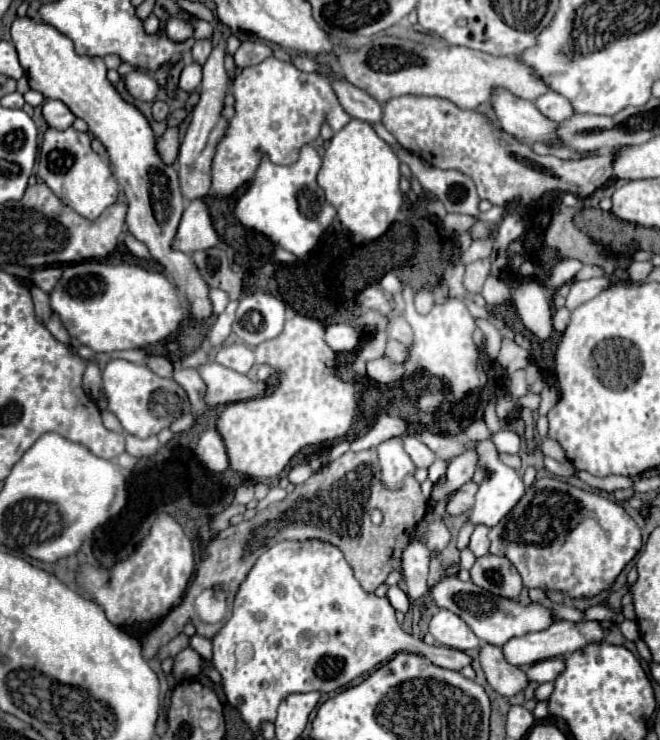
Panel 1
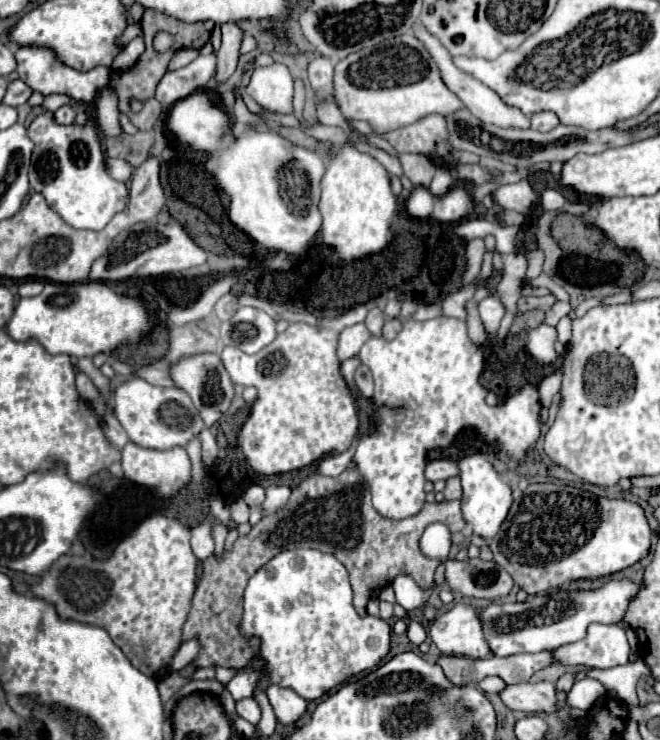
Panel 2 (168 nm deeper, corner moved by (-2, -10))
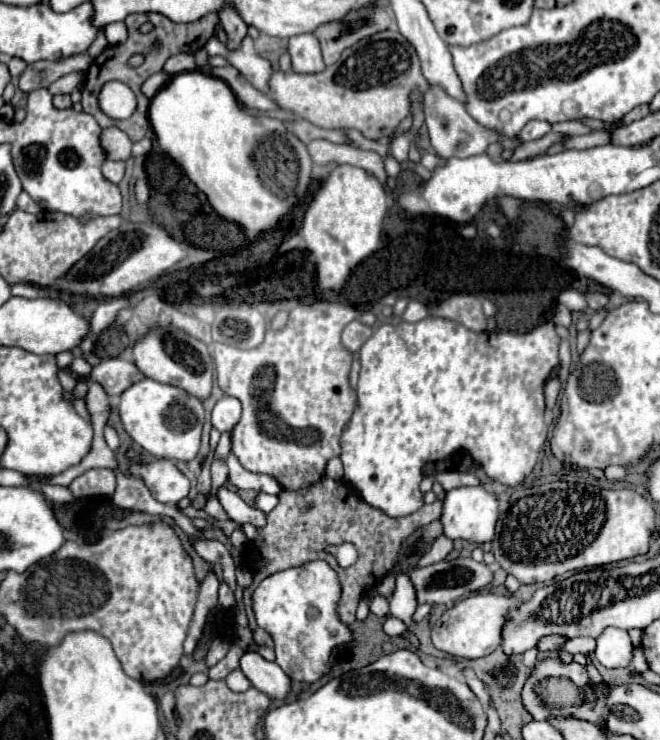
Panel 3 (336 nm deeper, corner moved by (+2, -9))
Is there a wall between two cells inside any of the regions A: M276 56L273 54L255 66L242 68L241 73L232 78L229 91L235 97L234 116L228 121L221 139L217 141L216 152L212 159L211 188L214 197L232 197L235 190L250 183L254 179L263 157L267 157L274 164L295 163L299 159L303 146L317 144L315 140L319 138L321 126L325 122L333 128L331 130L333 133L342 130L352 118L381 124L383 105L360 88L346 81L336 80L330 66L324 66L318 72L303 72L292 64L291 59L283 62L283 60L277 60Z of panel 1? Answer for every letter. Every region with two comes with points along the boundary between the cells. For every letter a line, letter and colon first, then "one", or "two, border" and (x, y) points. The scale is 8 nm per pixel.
A: two, border (317, 72), (323, 72), (328, 76), (336, 98), (350, 118)

